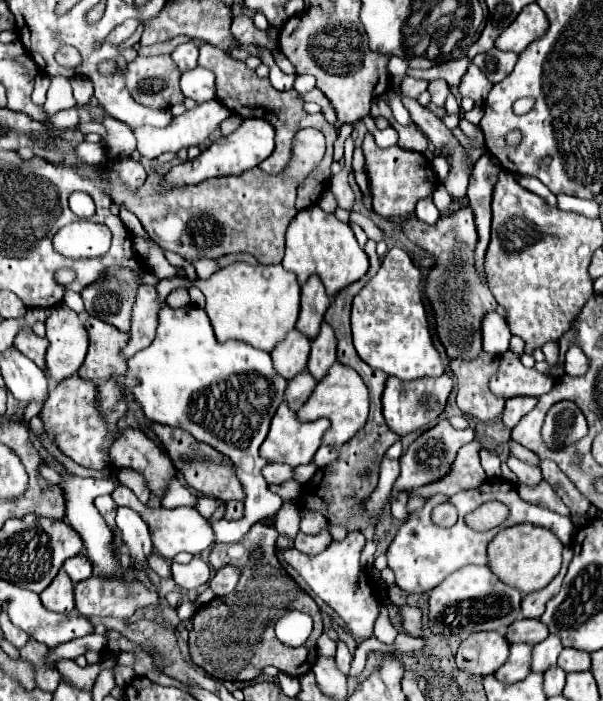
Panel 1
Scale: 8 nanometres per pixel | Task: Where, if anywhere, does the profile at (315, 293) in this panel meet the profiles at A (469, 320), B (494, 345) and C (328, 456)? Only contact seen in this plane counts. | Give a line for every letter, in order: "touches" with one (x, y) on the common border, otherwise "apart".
A: apart
B: apart
C: apart

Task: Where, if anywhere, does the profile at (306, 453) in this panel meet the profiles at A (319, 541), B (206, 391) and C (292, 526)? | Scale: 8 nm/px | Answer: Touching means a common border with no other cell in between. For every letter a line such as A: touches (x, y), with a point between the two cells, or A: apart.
A: apart
B: touches (267, 434)
C: apart

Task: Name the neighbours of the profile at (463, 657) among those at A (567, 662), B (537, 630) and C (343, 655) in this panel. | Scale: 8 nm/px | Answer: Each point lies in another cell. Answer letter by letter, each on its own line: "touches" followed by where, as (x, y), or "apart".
A: apart
B: touches (506, 639)
C: apart

